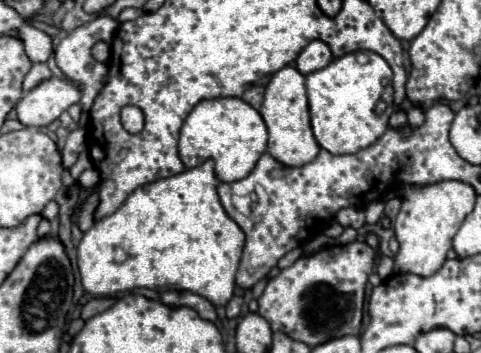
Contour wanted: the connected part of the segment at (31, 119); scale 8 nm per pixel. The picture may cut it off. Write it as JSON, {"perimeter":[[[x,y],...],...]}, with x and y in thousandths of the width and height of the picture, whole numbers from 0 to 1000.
{"perimeter":[[[104,215],[67,249],[37,295],[37,340],[50,357],[100,357],[150,295],[166,289],[166,249],[141,221]]]}

